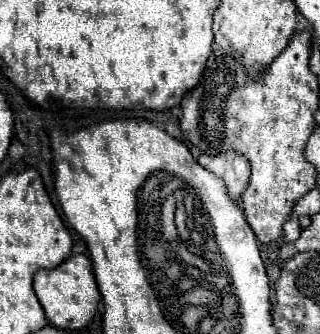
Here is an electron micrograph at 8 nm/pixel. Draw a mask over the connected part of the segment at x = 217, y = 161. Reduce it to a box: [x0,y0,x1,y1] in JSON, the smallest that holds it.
[198,152,250,200]

